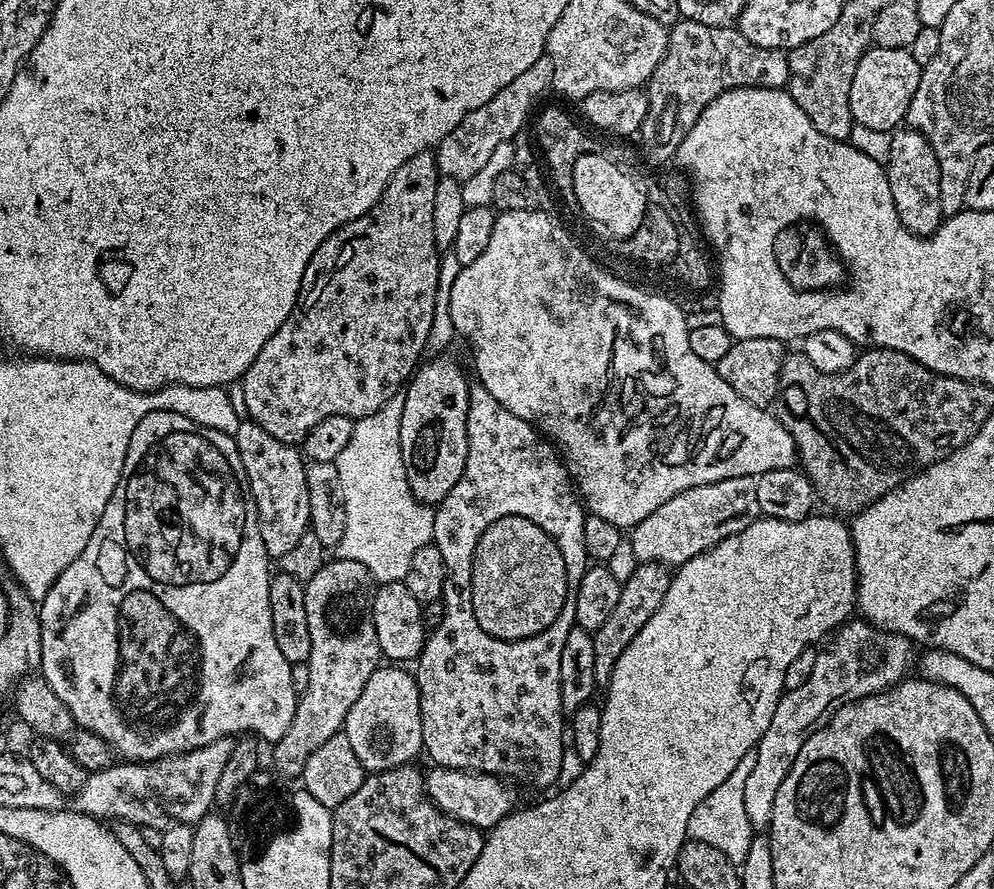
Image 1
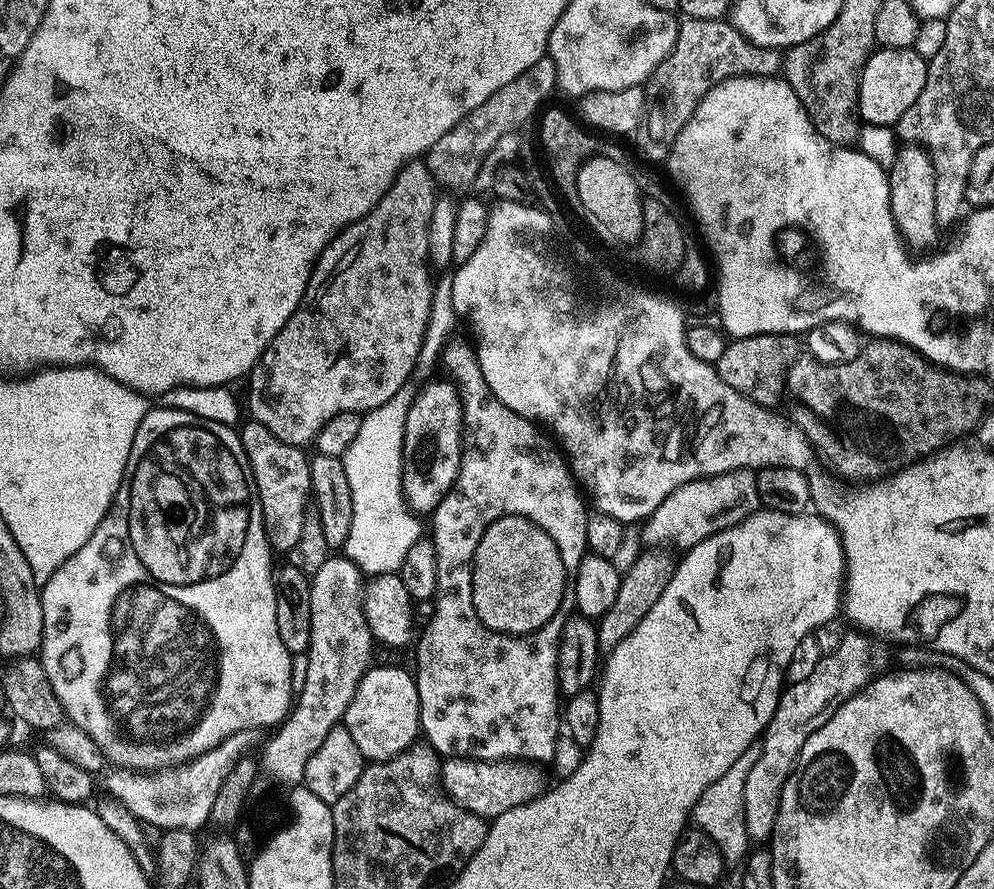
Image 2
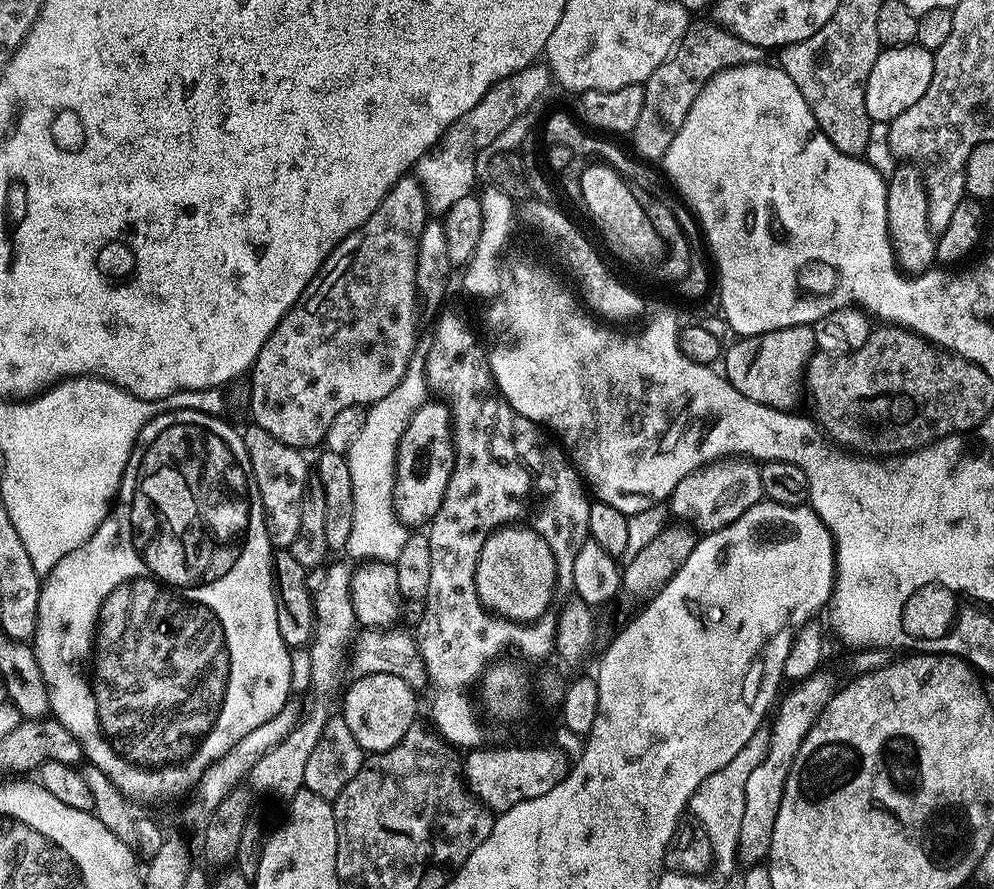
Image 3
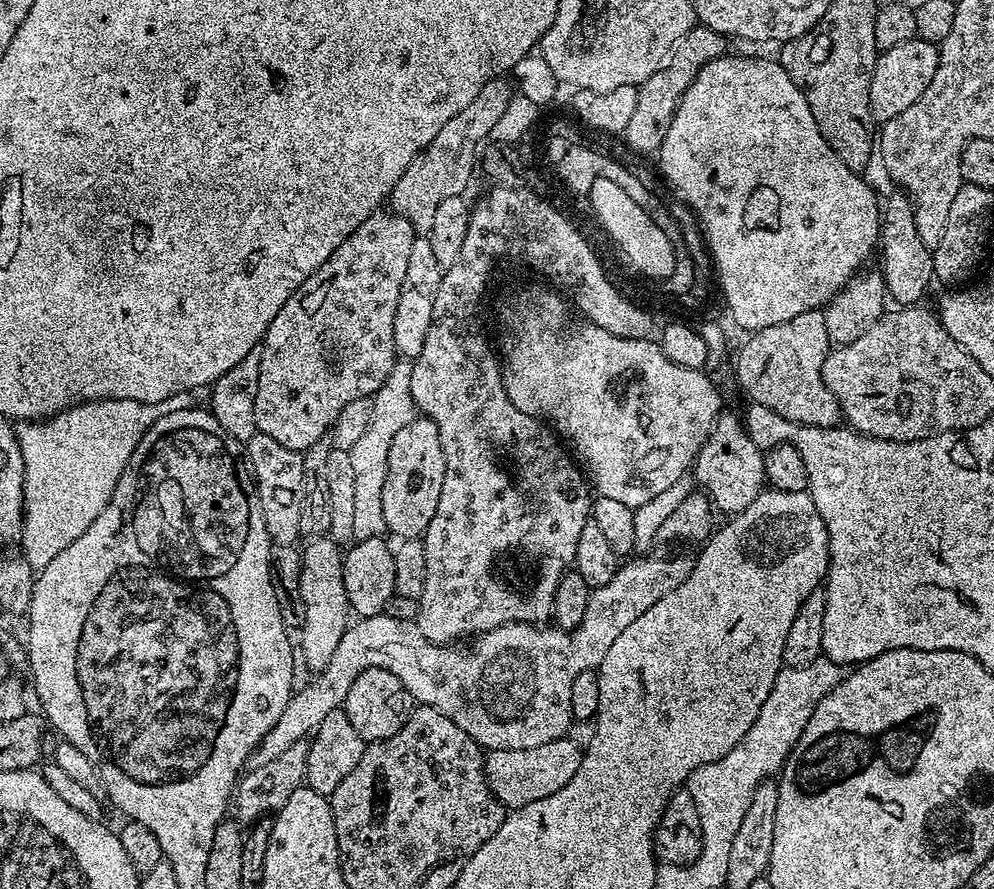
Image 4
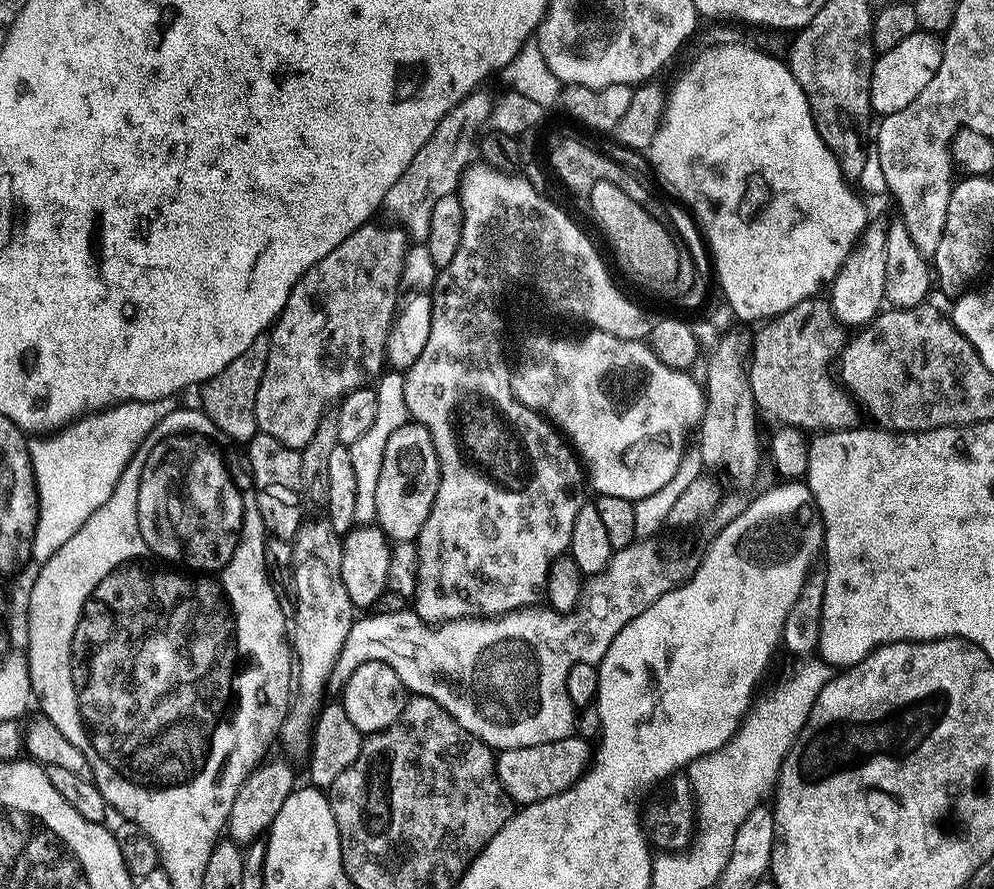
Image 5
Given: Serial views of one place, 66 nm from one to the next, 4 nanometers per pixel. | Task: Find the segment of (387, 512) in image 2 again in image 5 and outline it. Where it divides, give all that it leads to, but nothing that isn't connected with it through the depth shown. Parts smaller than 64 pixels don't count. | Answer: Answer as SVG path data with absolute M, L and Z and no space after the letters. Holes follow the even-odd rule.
M388 370L380 381L374 384L378 394L378 415L374 417L374 423L370 430L358 438L358 442L347 445L350 454L350 463L354 466L354 474L357 484L357 499L354 506L354 518L359 524L371 524L376 519L376 507L374 506L374 489L378 486L378 474L382 470L382 454L386 450L386 442L390 442L390 434L398 430L398 426L409 423L410 417L406 406L406 386L404 385L404 372L400 370Z

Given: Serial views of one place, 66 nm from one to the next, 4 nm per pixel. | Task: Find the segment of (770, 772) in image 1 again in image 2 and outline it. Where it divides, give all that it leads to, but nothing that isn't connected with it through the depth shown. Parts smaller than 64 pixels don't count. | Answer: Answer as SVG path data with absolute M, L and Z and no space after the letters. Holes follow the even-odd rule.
M848 630L840 640L840 645L832 653L821 655L818 666L814 666L814 674L810 678L802 678L802 682L788 684L780 693L780 701L770 718L768 727L764 729L760 744L760 757L754 762L750 775L746 777L746 790L742 790L744 799L744 817L746 818L746 834L753 845L760 846L771 841L772 831L778 822L778 810L782 790L792 773L792 767L800 757L802 746L806 746L806 738L814 734L831 718L834 705L848 700L855 692L859 692L873 679L876 668L876 652L872 649L873 641L857 631Z

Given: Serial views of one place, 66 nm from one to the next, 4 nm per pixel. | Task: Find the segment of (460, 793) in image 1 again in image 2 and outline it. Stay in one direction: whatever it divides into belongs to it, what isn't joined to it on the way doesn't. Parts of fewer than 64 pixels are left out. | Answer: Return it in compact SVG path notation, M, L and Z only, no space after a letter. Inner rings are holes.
M448 758L442 764L442 787L456 803L468 812L485 818L495 818L544 795L549 787L548 776L539 763L530 759L474 760Z

